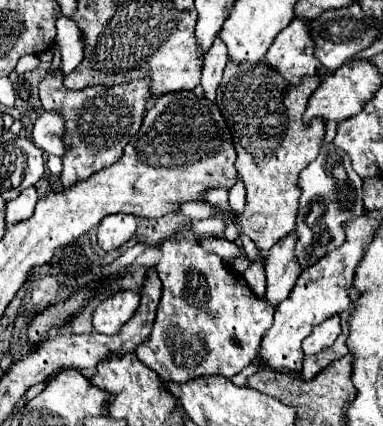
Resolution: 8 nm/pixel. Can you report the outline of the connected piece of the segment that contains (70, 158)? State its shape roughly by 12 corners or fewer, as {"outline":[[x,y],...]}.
{"outline":[[149,81],[39,97],[67,125],[63,187],[121,159],[143,123]]}

